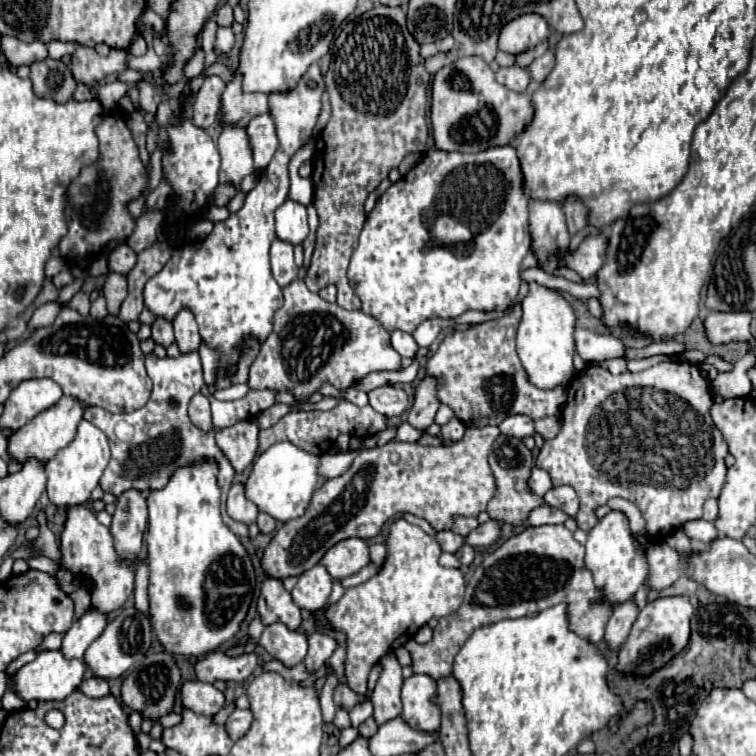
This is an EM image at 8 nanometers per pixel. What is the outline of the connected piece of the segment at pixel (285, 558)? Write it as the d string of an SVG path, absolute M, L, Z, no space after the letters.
M494 425L488 427L468 427L464 437L450 447L430 447L420 443L402 443L402 441L388 441L386 445L374 449L362 449L356 459L352 461L350 469L344 471L340 477L326 479L314 493L310 501L310 509L294 521L286 521L272 537L270 545L264 551L262 567L272 577L290 577L302 575L310 565L320 563L324 553L336 545L336 541L348 537L372 539L382 531L382 525L392 519L394 515L412 513L416 517L426 519L434 531L450 531L454 527L456 517L478 517L478 513L486 511L486 505L496 495L496 479L488 467L488 453L492 443L498 439L500 431Z

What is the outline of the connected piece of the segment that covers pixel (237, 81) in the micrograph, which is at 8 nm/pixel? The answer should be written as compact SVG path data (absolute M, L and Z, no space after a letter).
M234 73L222 95L224 121L228 125L244 125L252 117L268 111L268 93L244 93L242 73Z

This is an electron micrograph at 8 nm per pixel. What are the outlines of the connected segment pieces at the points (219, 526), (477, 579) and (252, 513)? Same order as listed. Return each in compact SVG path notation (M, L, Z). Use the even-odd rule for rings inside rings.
M212 457L198 459L188 467L178 467L170 475L166 487L150 493L148 529L144 533L144 541L148 547L150 569L150 619L162 647L172 655L196 659L228 643L248 613L254 591L254 567L238 535L234 535L222 521L218 463Z
M564 525L528 527L526 533L510 537L494 553L482 559L468 581L464 603L458 611L438 619L430 643L418 645L416 641L408 641L404 645L412 655L412 669L414 673L426 673L434 679L448 677L458 649L476 627L492 625L500 619L534 615L562 601L566 601L570 609L570 629L588 641L600 643L606 623L614 613L614 603L602 601L602 591L594 587L592 573L584 567L584 545L578 543Z
M234 483L230 493L228 493L228 505L226 511L232 519L242 521L246 525L254 523L258 517L258 507L246 499L246 491L244 491L244 483Z

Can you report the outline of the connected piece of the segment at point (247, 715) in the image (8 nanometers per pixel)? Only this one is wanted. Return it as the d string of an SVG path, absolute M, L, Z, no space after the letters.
M234 709L226 721L226 729L234 741L244 737L252 725L252 711L250 709Z

